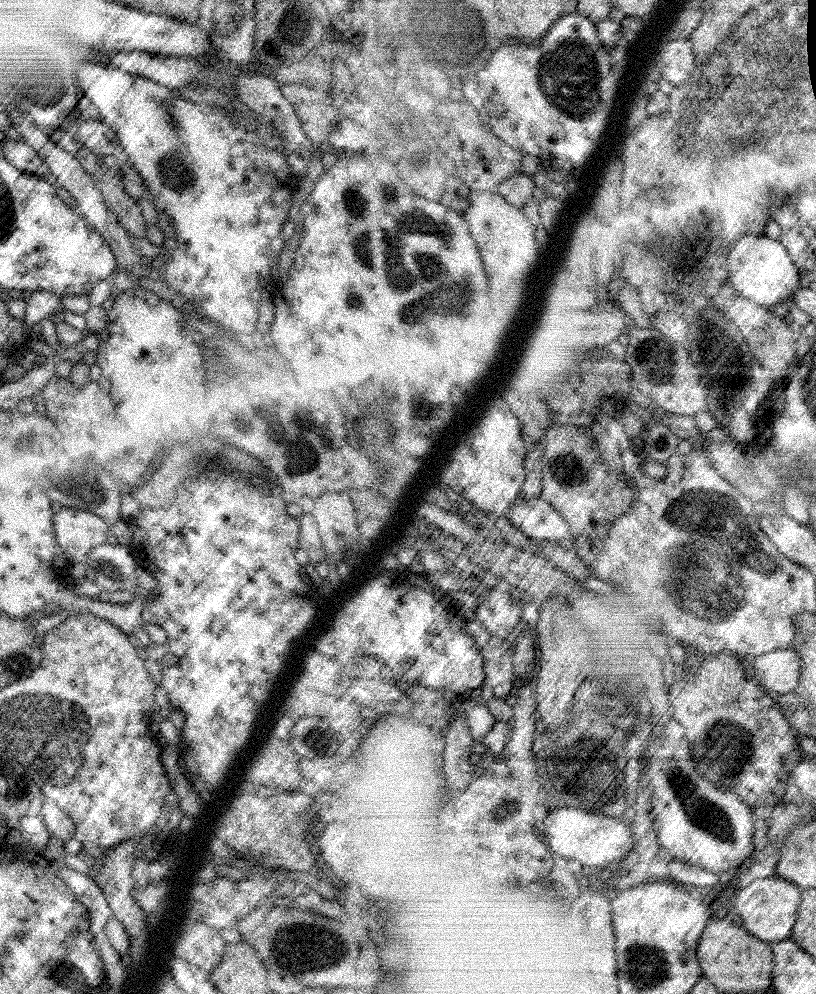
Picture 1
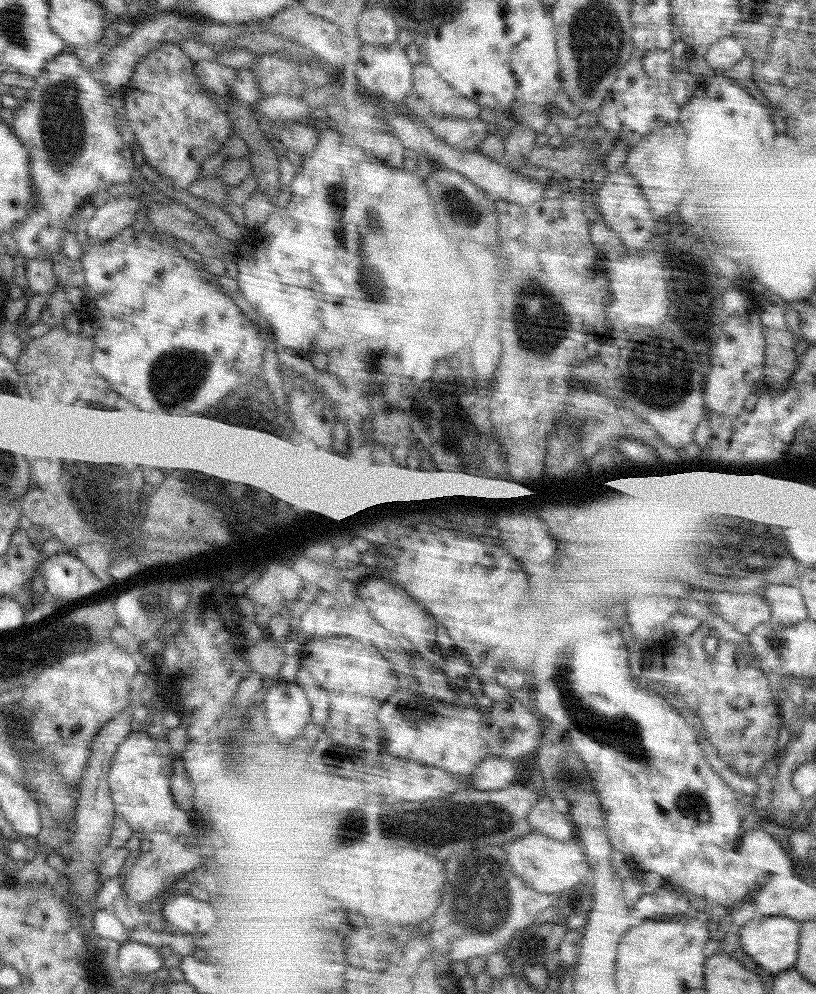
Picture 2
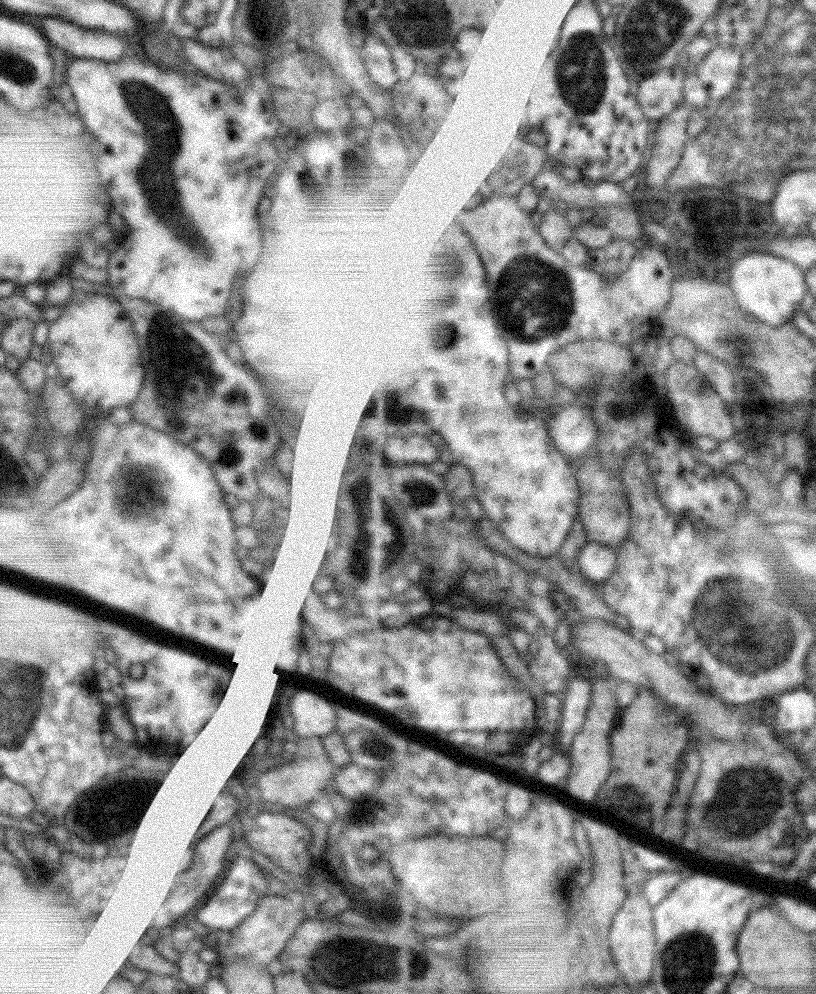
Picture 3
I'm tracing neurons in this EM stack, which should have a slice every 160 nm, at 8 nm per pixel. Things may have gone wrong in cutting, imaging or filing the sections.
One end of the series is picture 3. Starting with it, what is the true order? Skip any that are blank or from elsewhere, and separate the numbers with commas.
3, 1, 2

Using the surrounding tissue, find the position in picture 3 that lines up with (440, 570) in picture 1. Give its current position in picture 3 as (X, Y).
(479, 613)

